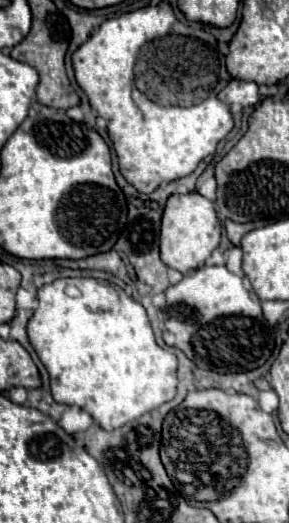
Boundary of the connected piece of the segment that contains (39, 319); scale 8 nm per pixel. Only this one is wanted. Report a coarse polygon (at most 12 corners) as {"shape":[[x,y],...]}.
{"shape":[[95,278],[37,294],[51,394],[115,430],[175,398],[145,308]]}

